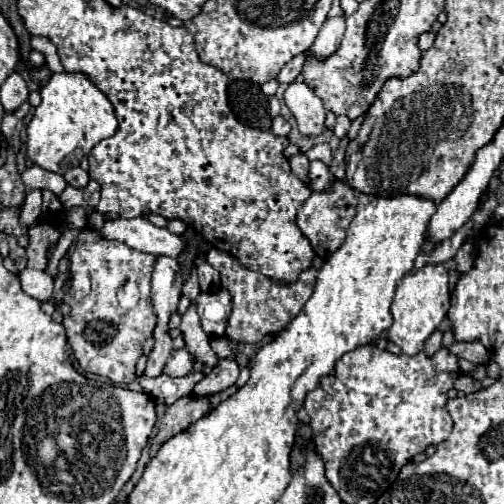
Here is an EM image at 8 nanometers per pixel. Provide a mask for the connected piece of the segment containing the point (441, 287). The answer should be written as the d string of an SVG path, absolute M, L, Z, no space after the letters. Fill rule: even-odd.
M424 264L422 268L406 274L394 292L392 316L394 324L388 330L388 340L398 344L404 354L418 354L424 346L424 340L440 326L442 318L450 308L450 288L448 288L448 270L444 264Z

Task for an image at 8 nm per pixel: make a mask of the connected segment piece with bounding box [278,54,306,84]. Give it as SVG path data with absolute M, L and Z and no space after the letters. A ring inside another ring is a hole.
M298 54L298 56L294 56L294 58L280 70L280 74L278 74L278 82L286 82L286 84L294 82L296 76L302 72L302 66L304 66L304 64L306 64L306 54Z

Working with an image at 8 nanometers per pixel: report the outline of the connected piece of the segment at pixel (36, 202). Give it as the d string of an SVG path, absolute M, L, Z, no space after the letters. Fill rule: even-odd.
M32 190L26 196L24 206L20 208L20 222L26 226L32 226L40 216L40 212L42 212L42 190Z

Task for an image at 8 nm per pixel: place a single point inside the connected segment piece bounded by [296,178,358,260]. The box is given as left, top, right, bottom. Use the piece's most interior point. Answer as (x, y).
(325, 216)

